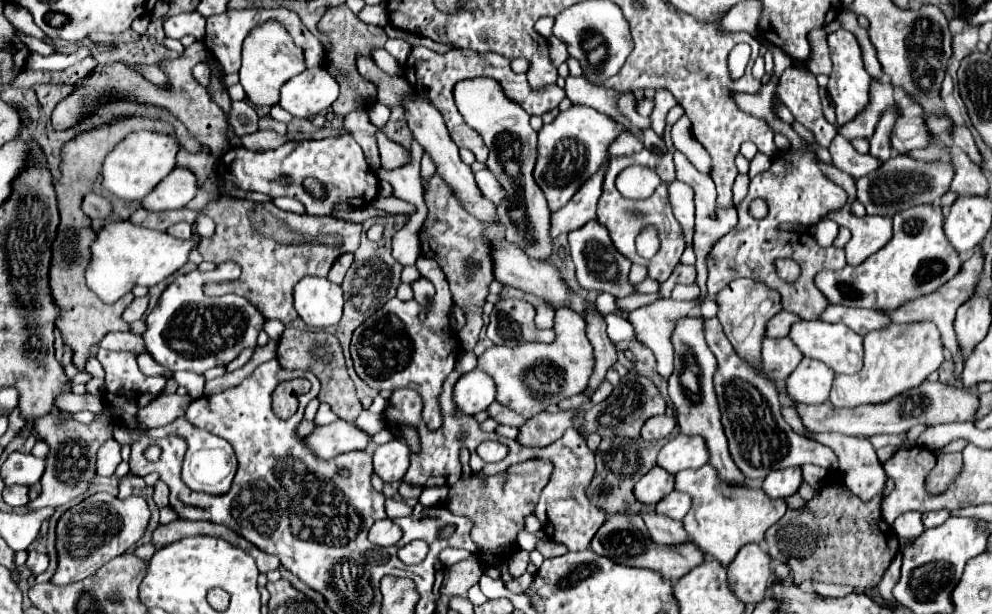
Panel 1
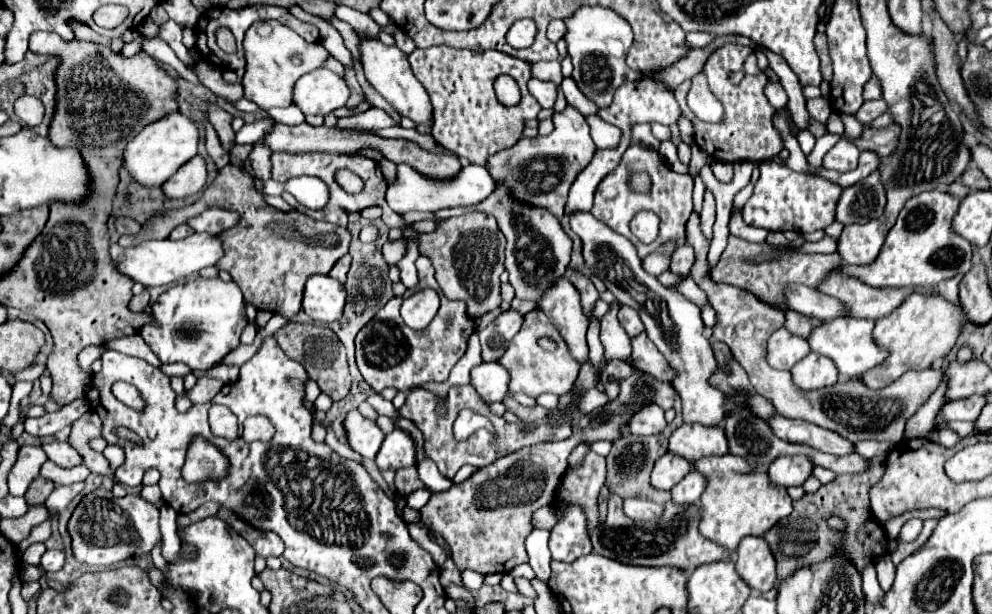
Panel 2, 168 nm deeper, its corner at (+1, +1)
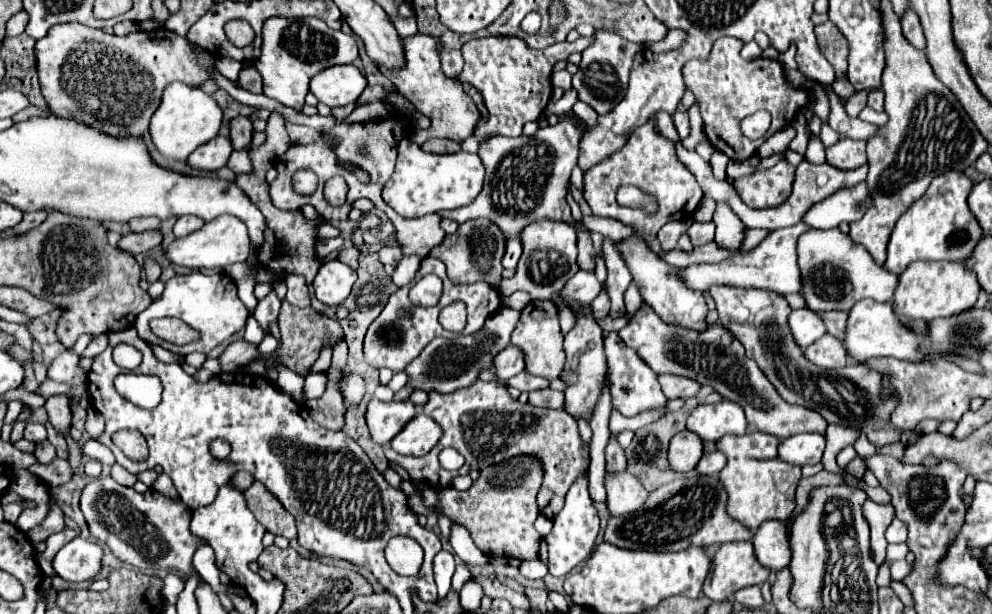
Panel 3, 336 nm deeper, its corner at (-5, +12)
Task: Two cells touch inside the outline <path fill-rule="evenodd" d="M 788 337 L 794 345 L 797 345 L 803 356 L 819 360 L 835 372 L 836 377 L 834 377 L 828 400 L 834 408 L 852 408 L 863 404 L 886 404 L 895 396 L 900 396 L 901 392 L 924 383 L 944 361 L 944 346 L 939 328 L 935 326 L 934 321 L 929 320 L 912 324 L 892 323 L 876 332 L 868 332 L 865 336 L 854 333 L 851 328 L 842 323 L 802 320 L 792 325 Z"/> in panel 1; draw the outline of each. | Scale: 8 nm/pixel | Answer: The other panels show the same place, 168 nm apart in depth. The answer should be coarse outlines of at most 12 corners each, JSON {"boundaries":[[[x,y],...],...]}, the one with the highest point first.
{"boundaries":[[[802,320],[789,336],[835,374],[864,364],[864,336],[842,323]],[[934,321],[864,336],[864,364],[836,374],[834,408],[886,404],[943,363]]]}

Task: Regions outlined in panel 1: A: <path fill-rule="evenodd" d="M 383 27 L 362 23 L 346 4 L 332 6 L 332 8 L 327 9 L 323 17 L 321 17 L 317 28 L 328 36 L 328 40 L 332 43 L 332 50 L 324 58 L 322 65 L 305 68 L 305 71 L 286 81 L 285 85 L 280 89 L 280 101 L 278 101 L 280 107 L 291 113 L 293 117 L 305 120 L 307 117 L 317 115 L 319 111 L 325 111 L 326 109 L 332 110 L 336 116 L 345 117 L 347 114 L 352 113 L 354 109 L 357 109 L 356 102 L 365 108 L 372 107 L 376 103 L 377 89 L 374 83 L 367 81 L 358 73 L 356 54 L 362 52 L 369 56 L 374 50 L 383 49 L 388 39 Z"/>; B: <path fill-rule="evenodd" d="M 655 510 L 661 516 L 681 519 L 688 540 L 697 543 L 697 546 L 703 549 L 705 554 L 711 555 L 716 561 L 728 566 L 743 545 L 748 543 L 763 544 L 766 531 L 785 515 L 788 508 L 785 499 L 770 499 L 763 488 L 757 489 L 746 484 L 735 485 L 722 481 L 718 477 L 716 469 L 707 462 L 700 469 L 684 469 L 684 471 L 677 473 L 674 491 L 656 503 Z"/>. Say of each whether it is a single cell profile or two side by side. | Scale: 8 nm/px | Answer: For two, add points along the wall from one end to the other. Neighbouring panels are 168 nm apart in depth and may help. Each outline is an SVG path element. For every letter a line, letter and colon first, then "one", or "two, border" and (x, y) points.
A: two, border (323, 63), (334, 76), (339, 86), (338, 96), (332, 102), (331, 109)
B: two, border (674, 490), (686, 492), (691, 500), (690, 508), (681, 519)

